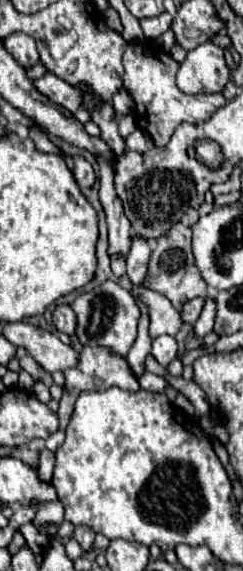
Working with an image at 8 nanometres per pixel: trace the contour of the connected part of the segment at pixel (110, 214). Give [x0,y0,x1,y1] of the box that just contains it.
[98,159,132,257]

